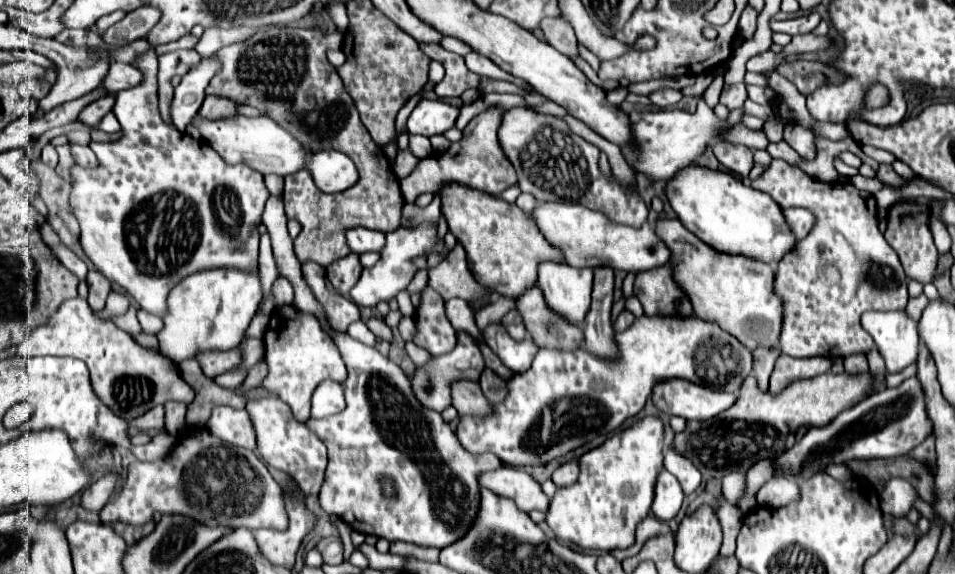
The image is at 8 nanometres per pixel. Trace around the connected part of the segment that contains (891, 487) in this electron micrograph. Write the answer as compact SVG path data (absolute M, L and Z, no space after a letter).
M893 477L887 481L887 487L881 495L881 511L895 517L905 517L917 499L919 497L907 479Z

